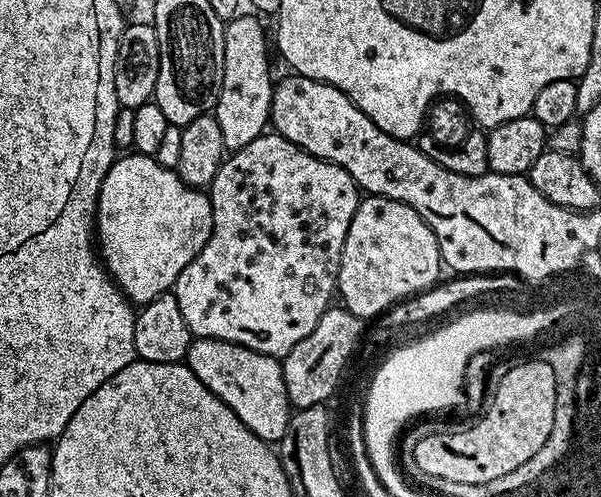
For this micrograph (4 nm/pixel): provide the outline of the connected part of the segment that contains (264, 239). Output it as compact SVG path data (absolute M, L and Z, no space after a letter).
M267 131L224 160L211 180L209 196L211 234L173 286L181 315L196 338L221 339L282 359L317 327L317 319L336 296L341 251L361 190L341 166L289 143L280 133Z

